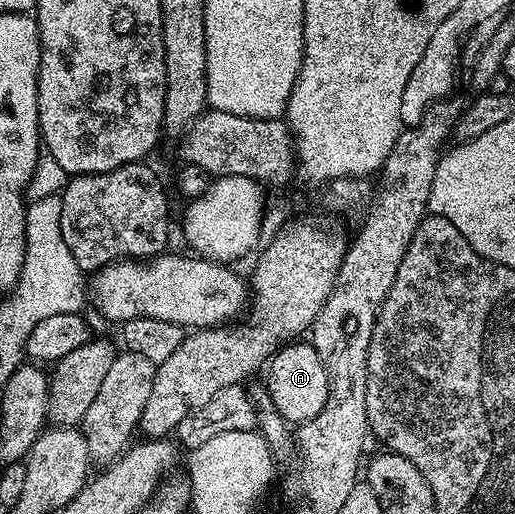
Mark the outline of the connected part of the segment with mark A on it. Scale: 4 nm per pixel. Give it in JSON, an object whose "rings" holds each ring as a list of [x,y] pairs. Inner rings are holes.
{"rings":[[[290,342],[278,348],[269,357],[269,363],[263,372],[264,391],[269,393],[269,401],[289,426],[300,426],[315,418],[315,414],[323,410],[329,393],[329,375],[325,369],[325,361],[319,358],[312,343],[301,343]]]}

